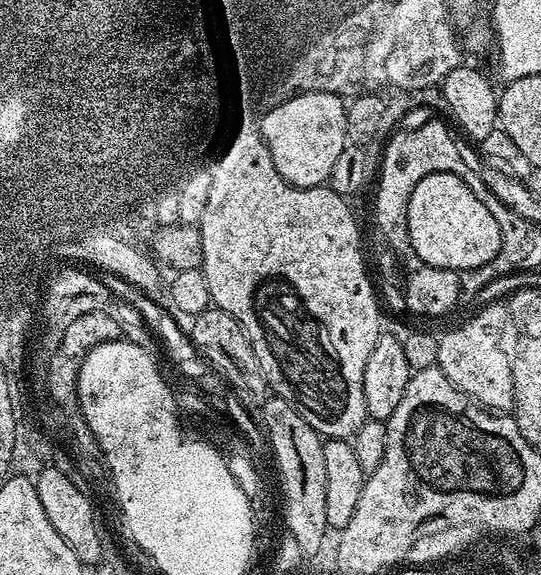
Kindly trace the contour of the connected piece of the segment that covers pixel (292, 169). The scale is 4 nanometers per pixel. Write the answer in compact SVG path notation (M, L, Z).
M309 91L294 94L262 115L266 142L273 156L277 172L291 186L306 188L322 186L333 172L337 156L349 143L347 140L347 107L344 99L335 93Z

